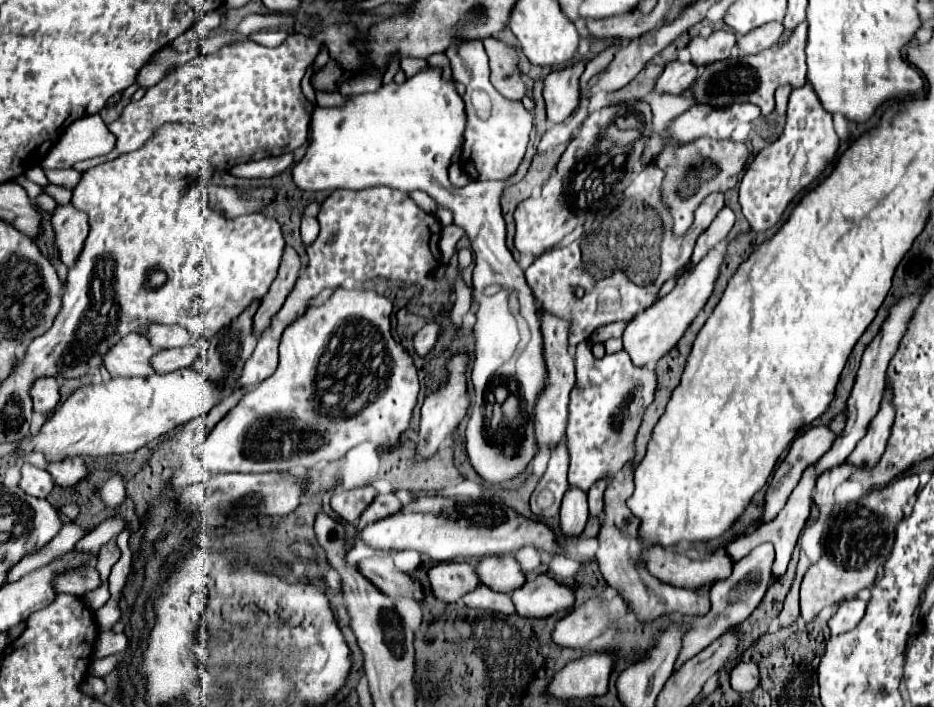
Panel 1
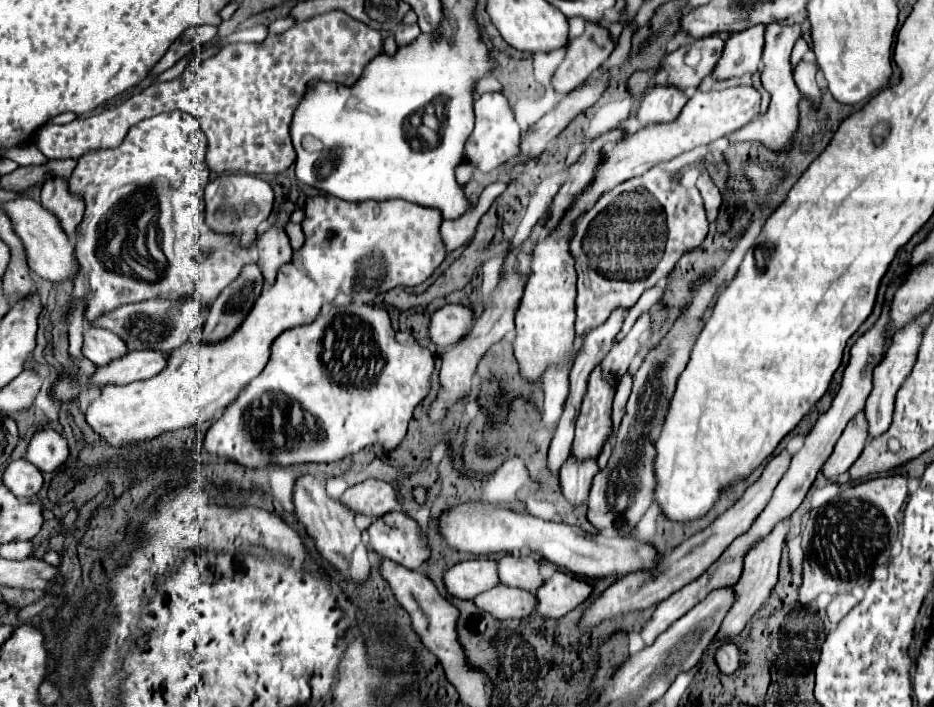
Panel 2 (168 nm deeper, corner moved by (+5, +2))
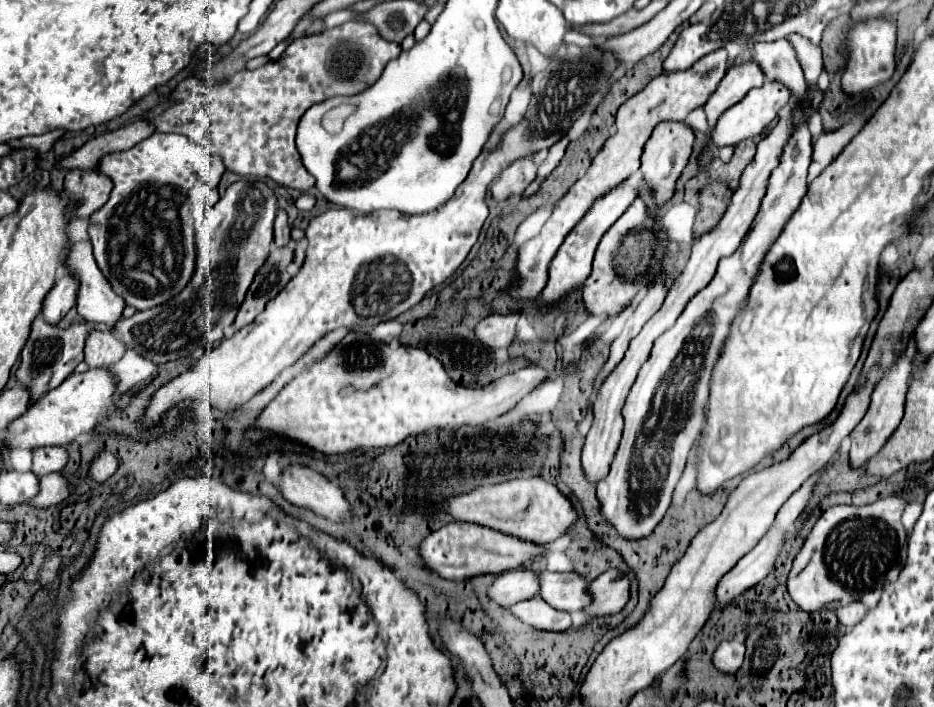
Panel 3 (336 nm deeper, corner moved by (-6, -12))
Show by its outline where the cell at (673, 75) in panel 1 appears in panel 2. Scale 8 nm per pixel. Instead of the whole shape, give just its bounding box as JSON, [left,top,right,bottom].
[637,86,687,126]

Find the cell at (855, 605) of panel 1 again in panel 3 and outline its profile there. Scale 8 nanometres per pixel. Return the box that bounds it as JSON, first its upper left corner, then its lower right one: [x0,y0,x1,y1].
[838,602,868,628]

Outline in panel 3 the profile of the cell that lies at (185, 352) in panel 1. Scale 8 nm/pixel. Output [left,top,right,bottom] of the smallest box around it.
[8,370,118,448]

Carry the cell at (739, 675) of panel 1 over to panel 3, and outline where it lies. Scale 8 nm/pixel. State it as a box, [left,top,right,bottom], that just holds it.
[712,638,744,674]

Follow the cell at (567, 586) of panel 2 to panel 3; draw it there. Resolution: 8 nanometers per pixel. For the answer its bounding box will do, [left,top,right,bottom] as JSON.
[582,570,630,626]

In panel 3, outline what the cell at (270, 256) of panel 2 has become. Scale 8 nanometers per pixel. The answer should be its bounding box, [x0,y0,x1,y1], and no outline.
[274,210,290,248]

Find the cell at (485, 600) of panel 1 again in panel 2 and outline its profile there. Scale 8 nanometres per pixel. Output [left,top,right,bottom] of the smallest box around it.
[475,584,537,620]

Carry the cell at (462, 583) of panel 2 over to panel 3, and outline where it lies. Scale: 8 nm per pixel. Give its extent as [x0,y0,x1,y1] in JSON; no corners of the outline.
[488,570,538,608]

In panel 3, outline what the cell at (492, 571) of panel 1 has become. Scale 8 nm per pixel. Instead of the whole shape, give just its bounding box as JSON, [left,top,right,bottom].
[538,572,588,627]

